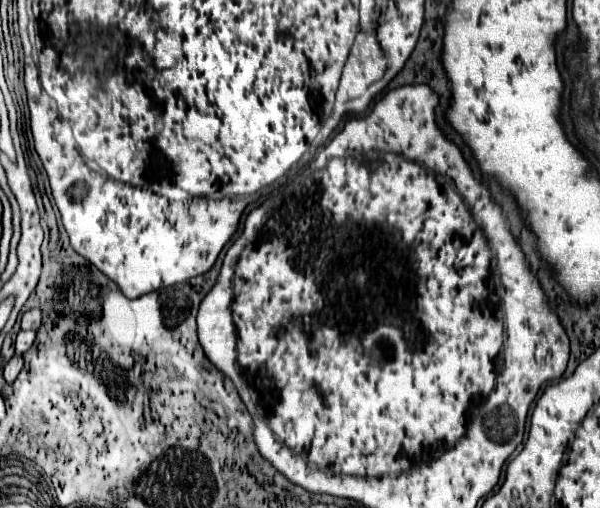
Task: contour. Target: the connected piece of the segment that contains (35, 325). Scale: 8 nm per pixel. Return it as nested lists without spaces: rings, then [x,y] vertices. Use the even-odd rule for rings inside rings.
[[[31,309],[31,311],[27,311],[27,313],[23,315],[23,319],[21,319],[21,329],[33,329],[33,331],[37,331],[37,329],[41,327],[41,319],[43,319],[41,309]]]

